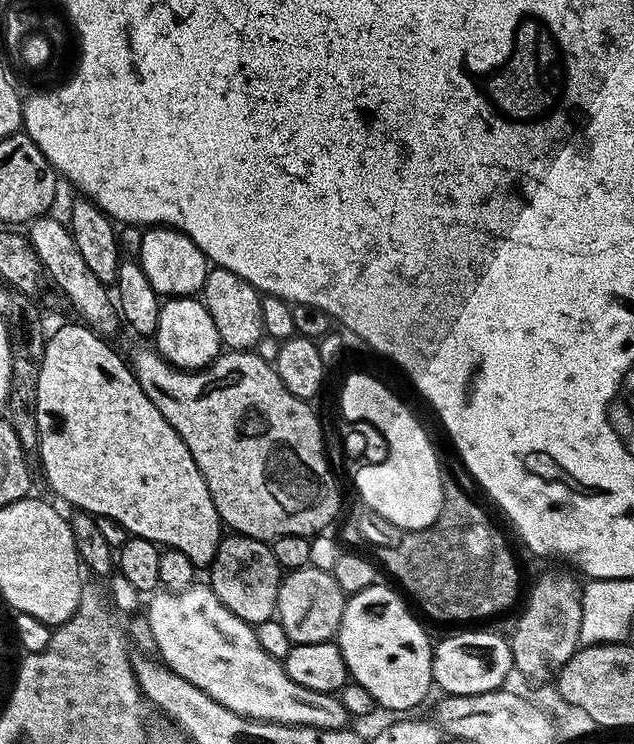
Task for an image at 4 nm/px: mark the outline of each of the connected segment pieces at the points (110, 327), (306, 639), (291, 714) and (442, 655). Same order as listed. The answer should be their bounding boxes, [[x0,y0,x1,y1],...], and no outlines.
[[26,215,122,338],[275,566,346,645],[146,582,349,728],[432,632,514,696]]

